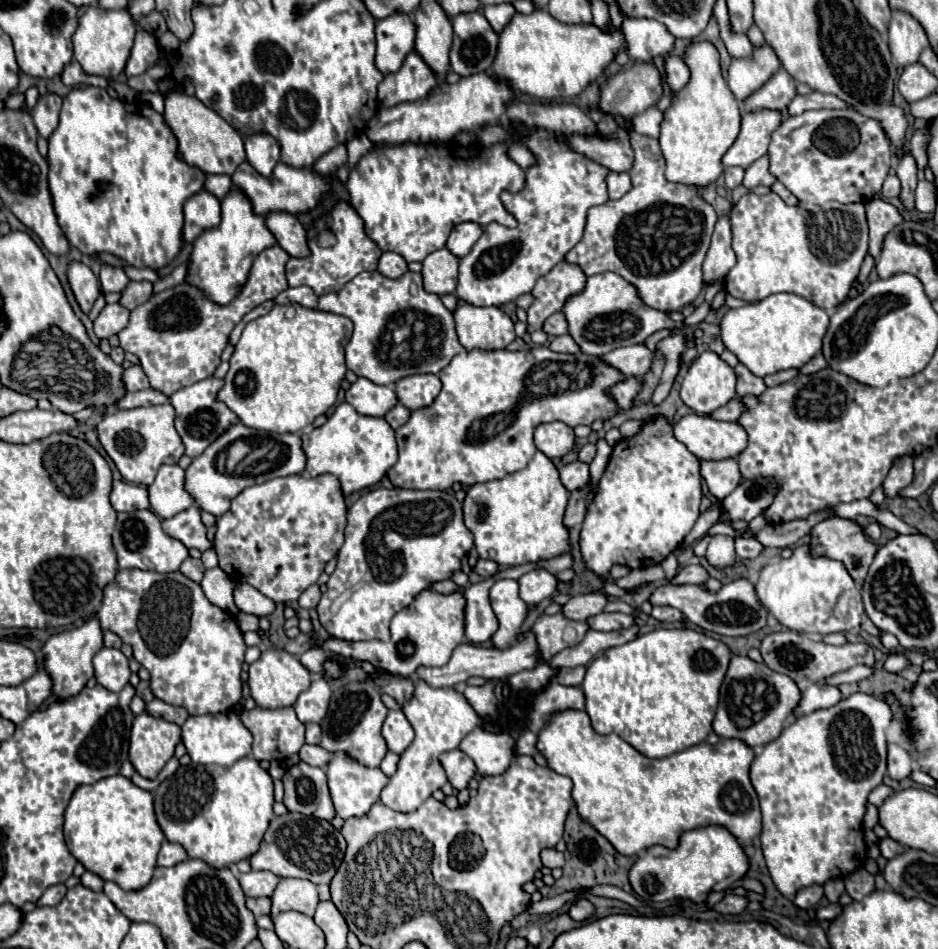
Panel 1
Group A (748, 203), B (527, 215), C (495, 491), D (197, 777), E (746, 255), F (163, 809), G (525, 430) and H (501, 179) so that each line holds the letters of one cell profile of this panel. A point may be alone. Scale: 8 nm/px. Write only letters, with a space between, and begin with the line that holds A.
A E
B
C
D F
G
H

